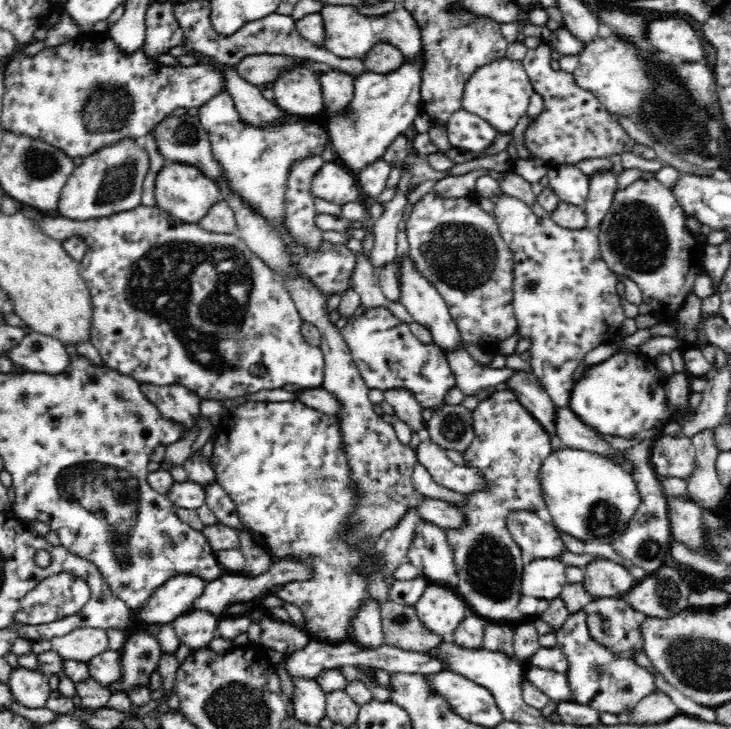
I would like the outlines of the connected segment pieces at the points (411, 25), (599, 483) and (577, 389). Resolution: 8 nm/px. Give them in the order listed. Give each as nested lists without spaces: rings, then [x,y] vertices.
[[[324,5],[320,13],[324,19],[326,33],[324,46],[335,56],[364,62],[368,52],[380,42],[397,48],[408,63],[414,63],[421,56],[421,36],[418,25],[413,16],[401,5],[398,5],[394,12],[371,17],[358,13],[352,5]]]
[[[566,447],[551,454],[544,460],[539,480],[542,484],[542,496],[546,497],[545,514],[549,514],[550,520],[555,526],[567,535],[574,536],[582,542],[597,545],[612,544],[622,536],[626,524],[637,516],[638,507],[642,499],[636,482],[632,475],[626,473],[622,467],[612,463],[608,458],[586,450],[568,449]]]
[[[622,351],[600,364],[586,367],[572,390],[569,408],[579,416],[580,420],[594,428],[600,435],[620,438],[646,435],[653,429],[661,429],[673,419],[673,410],[667,402],[665,393],[667,380],[668,376],[656,367],[653,358],[644,356],[639,351]]]

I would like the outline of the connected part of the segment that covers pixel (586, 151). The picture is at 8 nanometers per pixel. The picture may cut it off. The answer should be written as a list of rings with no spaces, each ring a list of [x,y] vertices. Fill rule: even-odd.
[[[546,48],[529,49],[526,59],[523,61],[523,68],[529,81],[533,84],[536,93],[541,94],[544,100],[545,109],[540,112],[534,124],[530,124],[525,133],[525,140],[531,157],[542,158],[550,165],[573,164],[586,158],[604,158],[611,154],[620,154],[629,151],[632,143],[635,143],[623,131],[617,123],[615,115],[610,116],[607,108],[588,90],[582,90],[572,80],[572,70],[564,69],[554,72],[550,62],[549,51]]]

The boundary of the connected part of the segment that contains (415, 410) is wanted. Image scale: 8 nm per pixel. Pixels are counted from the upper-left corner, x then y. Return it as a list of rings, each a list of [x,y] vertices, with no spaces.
[[[388,388],[383,390],[384,400],[394,410],[396,420],[405,423],[411,432],[426,437],[427,421],[424,420],[425,409],[408,388]]]

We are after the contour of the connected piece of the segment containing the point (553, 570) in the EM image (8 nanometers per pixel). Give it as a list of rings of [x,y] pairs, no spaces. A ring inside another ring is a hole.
[[[558,558],[534,559],[530,564],[523,566],[523,595],[552,601],[559,598],[566,583],[566,565]]]

